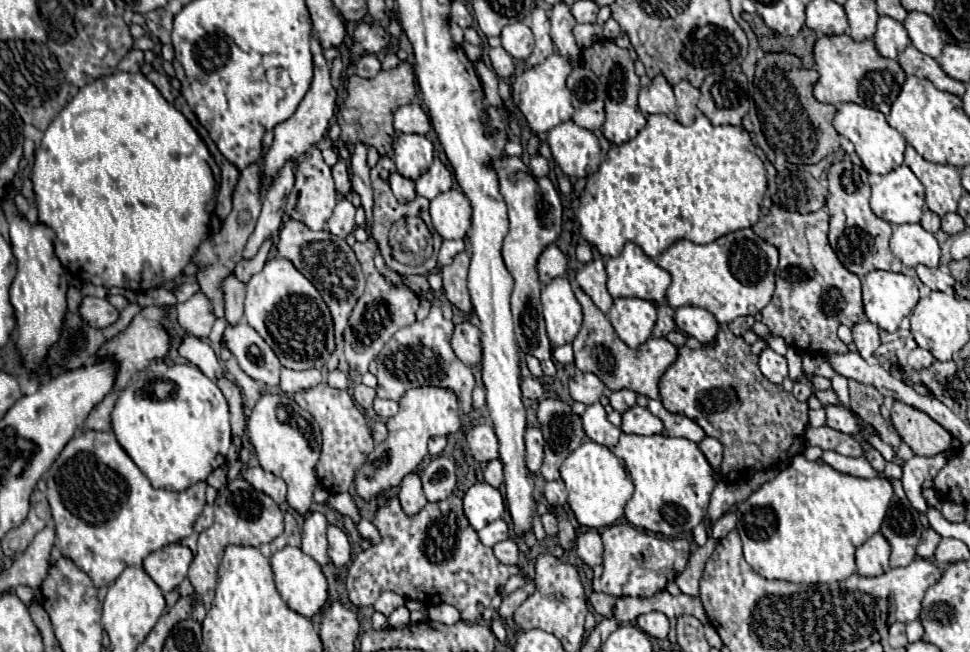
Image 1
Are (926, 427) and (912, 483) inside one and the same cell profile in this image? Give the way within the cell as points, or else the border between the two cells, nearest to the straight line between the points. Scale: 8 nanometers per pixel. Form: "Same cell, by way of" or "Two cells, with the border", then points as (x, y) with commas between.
Two cells, with the border (915, 454), (924, 457), (934, 457), (934, 455), (939, 455), (943, 452), (948, 453)

